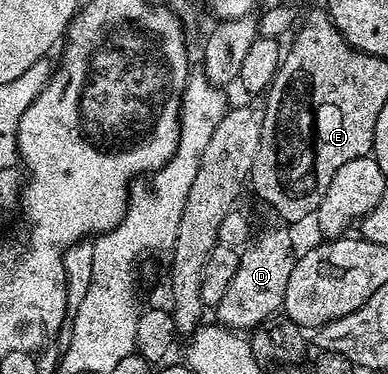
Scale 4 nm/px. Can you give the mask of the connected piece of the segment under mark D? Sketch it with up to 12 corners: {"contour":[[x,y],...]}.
{"contour":[[285,229],[239,256],[216,320],[234,331],[284,306],[295,260]]}

